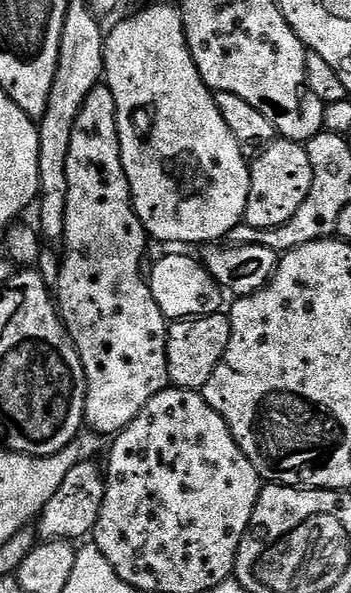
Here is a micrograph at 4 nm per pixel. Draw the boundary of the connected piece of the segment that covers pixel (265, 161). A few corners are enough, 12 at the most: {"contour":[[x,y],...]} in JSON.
{"contour":[[306,145],[254,155],[246,225],[276,230],[313,188]]}

